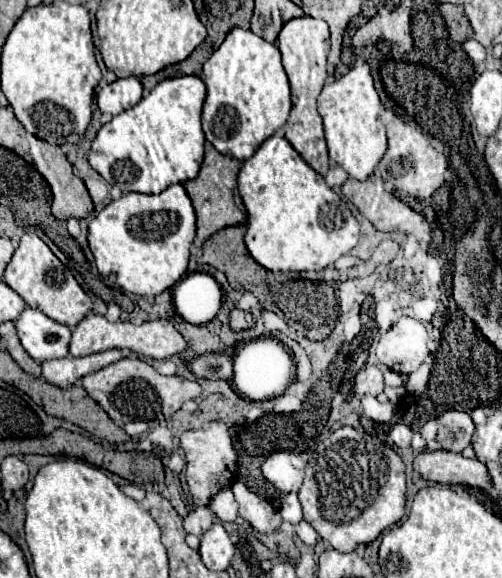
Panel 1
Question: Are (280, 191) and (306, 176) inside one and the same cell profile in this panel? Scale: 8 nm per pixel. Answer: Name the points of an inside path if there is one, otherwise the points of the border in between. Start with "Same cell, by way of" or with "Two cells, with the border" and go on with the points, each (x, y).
Same cell, by way of (290, 180)

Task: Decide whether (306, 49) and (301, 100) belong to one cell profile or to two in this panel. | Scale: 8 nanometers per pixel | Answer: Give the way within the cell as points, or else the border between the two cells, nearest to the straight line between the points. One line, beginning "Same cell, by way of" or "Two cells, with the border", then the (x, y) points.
Same cell, by way of (304, 74)

